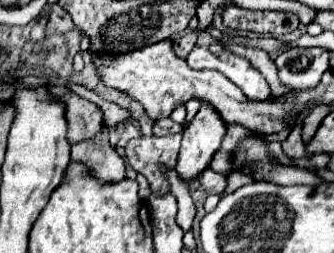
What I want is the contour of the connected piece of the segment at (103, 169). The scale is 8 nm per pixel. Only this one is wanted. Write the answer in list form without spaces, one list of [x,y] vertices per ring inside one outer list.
[[[109,127],[85,143],[71,147],[71,161],[89,169],[99,183],[119,183],[125,179],[125,163],[109,145]]]

